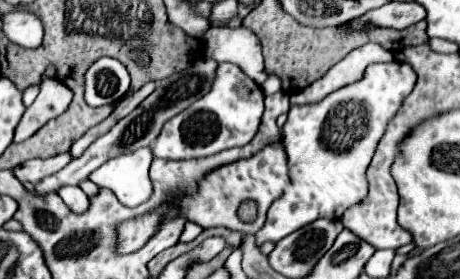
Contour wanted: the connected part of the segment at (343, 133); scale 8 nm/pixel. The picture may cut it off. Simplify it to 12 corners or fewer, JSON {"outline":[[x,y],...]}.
{"outline":[[376,62],[282,128],[290,186],[256,246],[340,218],[416,72]]}

